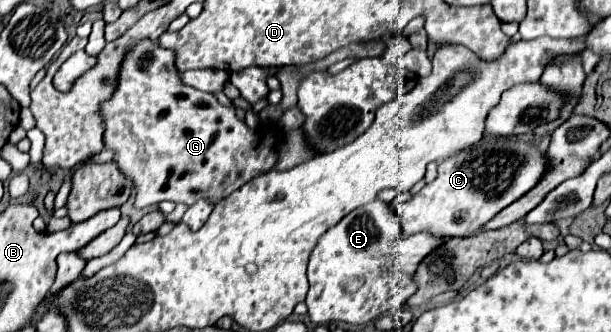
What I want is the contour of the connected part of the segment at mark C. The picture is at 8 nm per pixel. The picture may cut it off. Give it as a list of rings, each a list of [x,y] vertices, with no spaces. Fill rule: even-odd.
[[[518,137],[494,139],[486,145],[452,155],[438,165],[438,177],[432,183],[426,183],[420,193],[408,203],[392,205],[402,223],[402,237],[406,239],[422,231],[430,231],[434,237],[476,235],[496,213],[530,191],[530,187],[540,181],[540,175],[544,175],[544,167],[546,159],[536,143]]]

